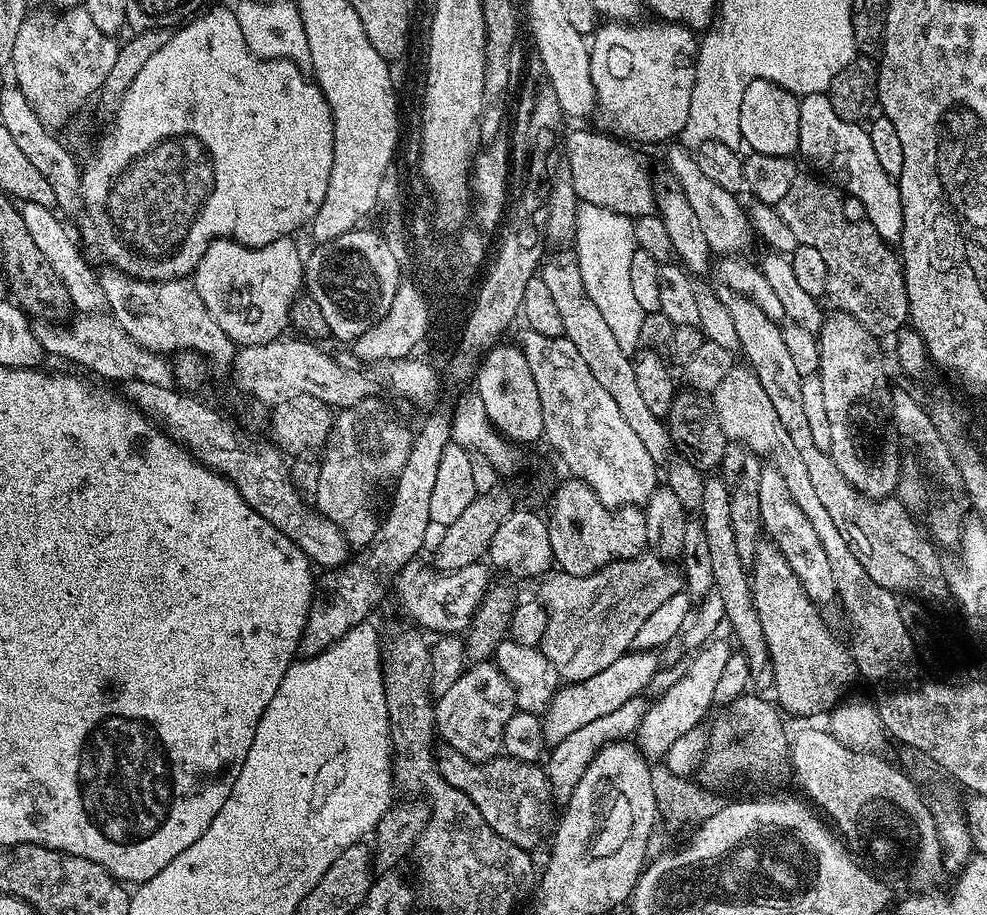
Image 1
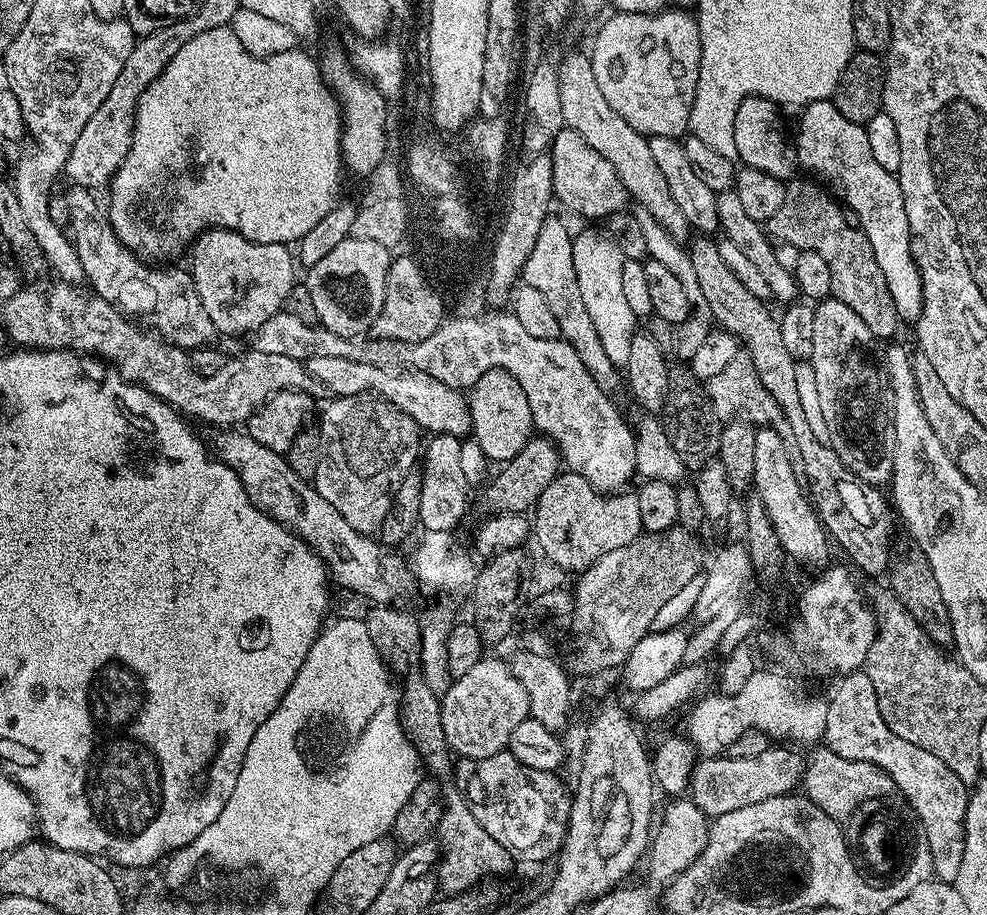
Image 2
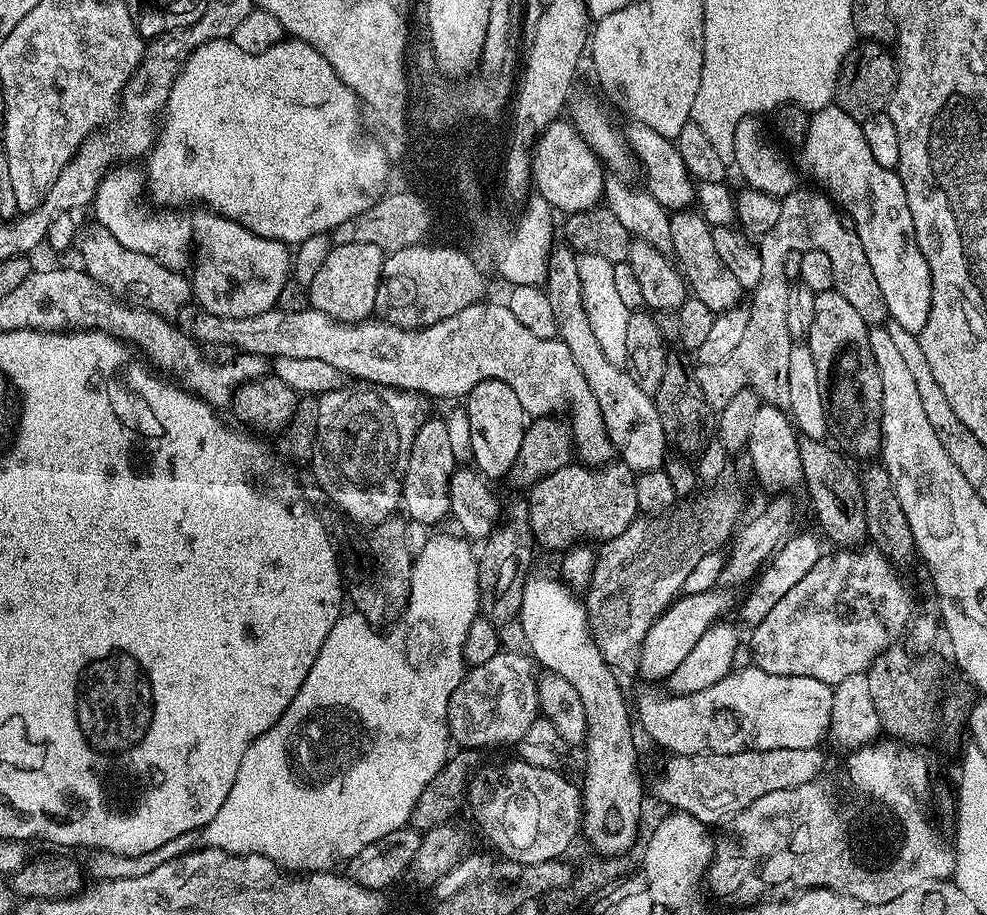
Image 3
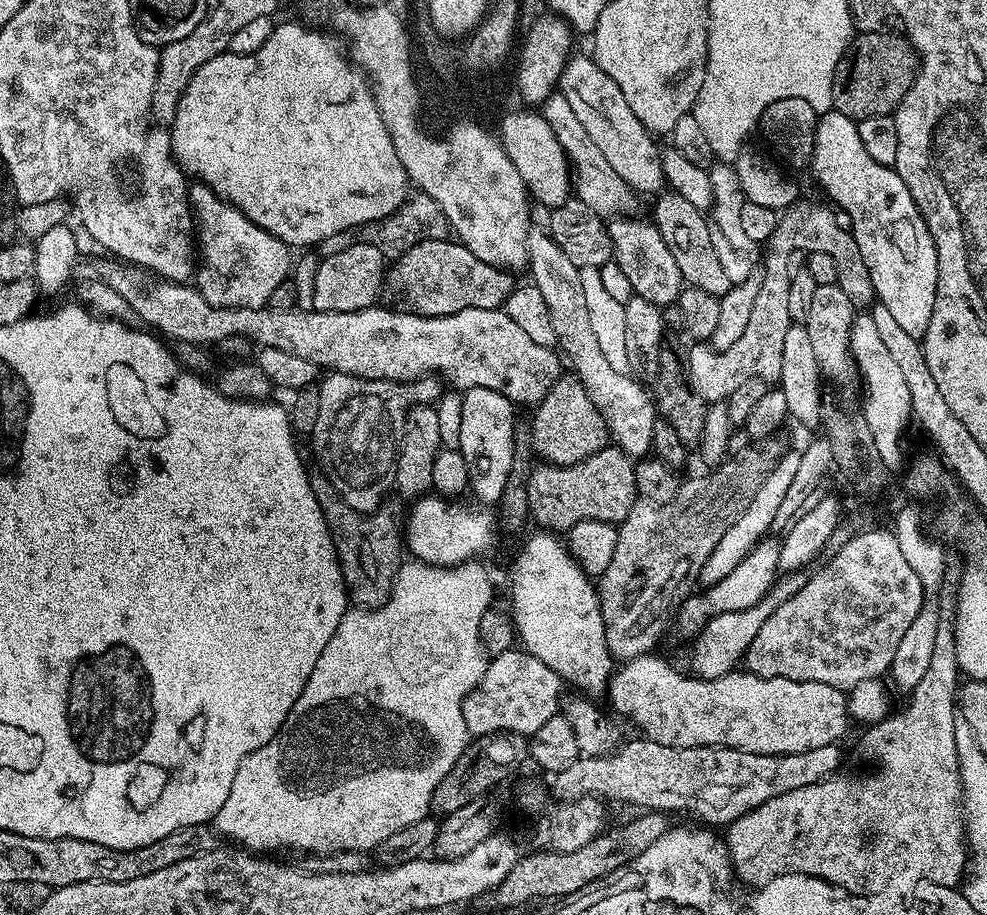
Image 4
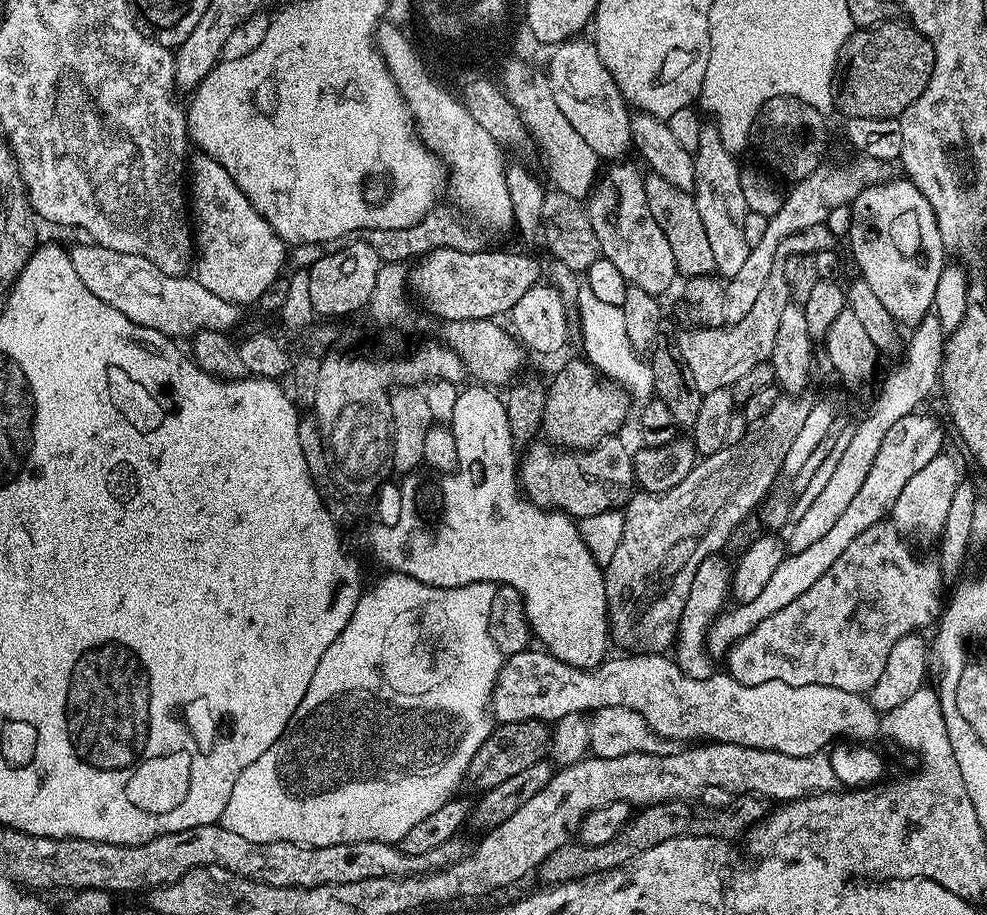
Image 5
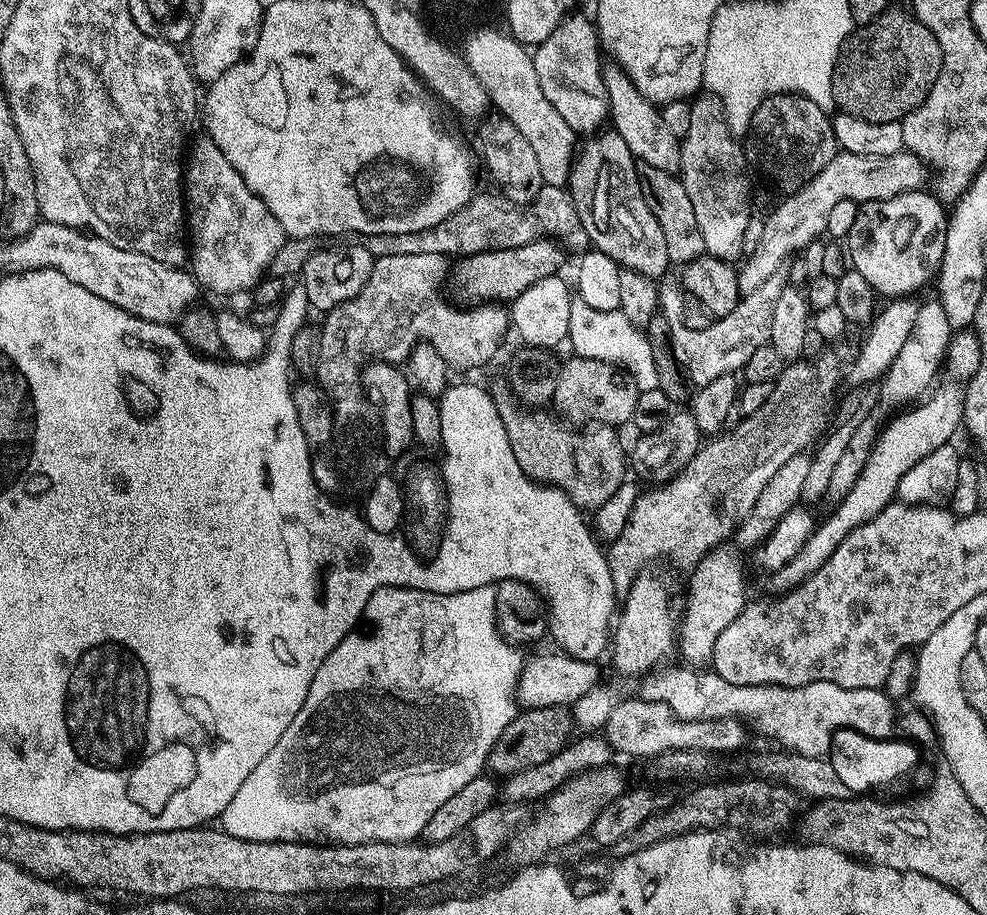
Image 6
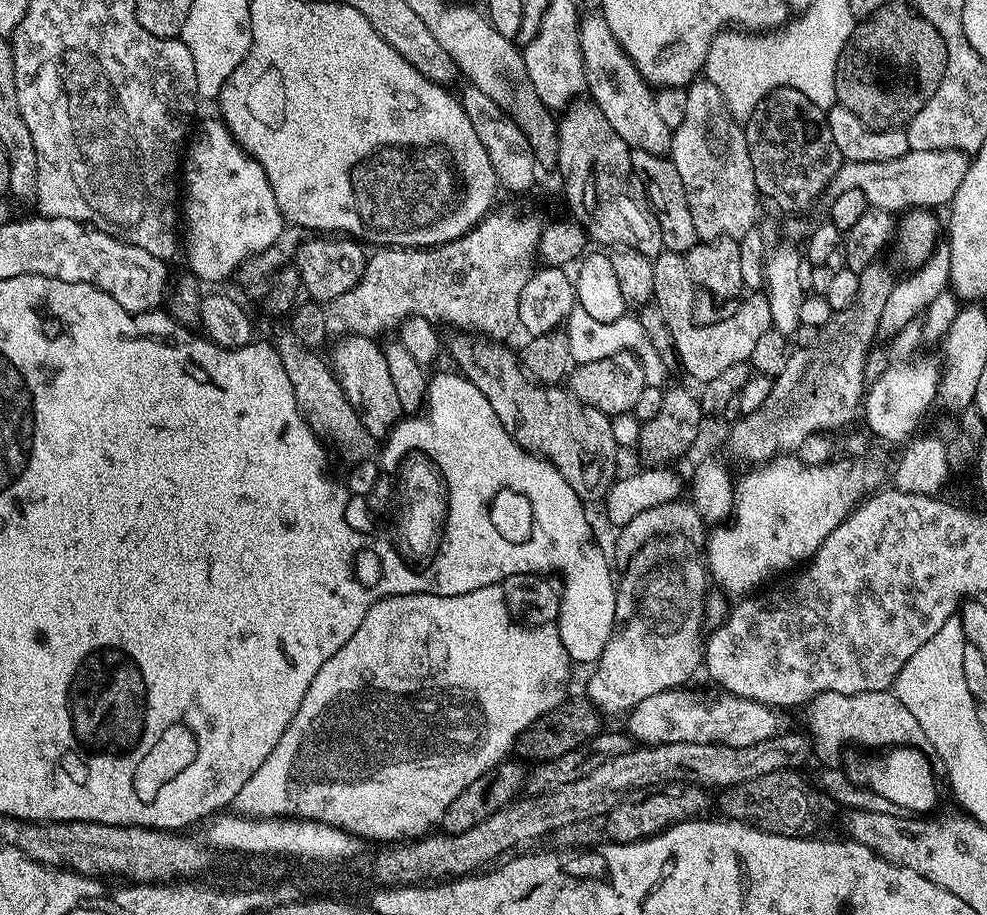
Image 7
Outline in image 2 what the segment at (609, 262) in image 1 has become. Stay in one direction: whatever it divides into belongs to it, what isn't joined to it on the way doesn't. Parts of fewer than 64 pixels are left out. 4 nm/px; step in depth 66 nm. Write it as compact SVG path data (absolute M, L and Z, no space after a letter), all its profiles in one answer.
M596 232L577 235L572 241L572 261L574 274L578 278L578 290L582 290L582 302L586 302L590 318L594 318L598 338L602 338L602 348L612 362L622 366L630 358L630 342L638 331L638 318L622 295L622 266L625 256L619 245L609 240Z

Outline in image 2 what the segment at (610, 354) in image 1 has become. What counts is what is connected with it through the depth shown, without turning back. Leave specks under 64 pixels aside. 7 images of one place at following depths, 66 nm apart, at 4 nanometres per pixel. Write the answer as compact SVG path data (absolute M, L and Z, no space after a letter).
M556 214L549 215L544 222L544 228L538 234L538 242L534 242L534 248L530 250L530 256L522 269L523 283L534 286L550 302L550 311L554 318L558 318L558 326L563 339L567 340L570 346L577 351L586 370L590 372L594 381L601 387L602 391L609 394L615 393L615 388L622 384L621 369L610 360L606 350L602 348L602 338L598 338L598 330L594 326L594 318L590 318L590 310L586 310L586 302L582 302L582 290L578 290L578 278L574 274L574 262L572 261L573 233L568 233L568 228L556 217Z

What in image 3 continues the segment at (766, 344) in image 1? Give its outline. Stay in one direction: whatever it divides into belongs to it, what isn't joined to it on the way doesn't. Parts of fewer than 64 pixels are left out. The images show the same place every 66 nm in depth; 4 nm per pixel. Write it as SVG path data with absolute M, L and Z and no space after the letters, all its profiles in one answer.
M676 210L669 218L673 248L671 253L678 263L682 275L690 289L691 295L698 298L698 302L706 302L714 313L728 312L745 299L746 289L740 285L738 278L722 262L718 250L721 245L716 241L713 225L706 223L703 216L696 210Z

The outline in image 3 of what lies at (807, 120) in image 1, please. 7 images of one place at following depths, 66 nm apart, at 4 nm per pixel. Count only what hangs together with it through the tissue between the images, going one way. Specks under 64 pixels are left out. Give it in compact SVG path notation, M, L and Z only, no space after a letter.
M835 104L828 105L822 110L813 113L808 120L807 132L800 144L800 149L802 149L802 164L805 170L812 176L814 176L820 183L823 184L821 187L827 192L827 195L831 198L832 202L847 216L853 218L855 222L854 230L862 246L864 247L864 253L868 258L870 266L872 266L872 272L874 272L874 278L878 281L878 287L882 291L882 296L884 296L884 302L887 306L888 318L896 325L902 327L904 330L909 331L919 335L920 332L926 326L926 320L929 317L930 310L930 298L932 297L932 279L930 278L929 263L926 262L926 258L920 252L920 248L917 245L916 235L914 234L913 218L910 215L909 204L906 202L906 192L905 187L902 186L900 175L897 171L893 169L886 169L880 165L874 159L874 154L870 151L870 146L866 143L866 138L863 130L863 125L856 121L844 110Z

